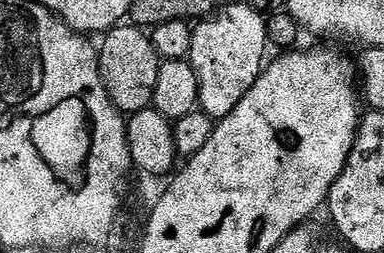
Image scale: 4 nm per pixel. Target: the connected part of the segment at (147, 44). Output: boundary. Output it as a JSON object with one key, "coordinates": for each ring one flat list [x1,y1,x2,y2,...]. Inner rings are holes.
{"coordinates":[[118,25,104,32,101,43,99,70,101,83,113,106,122,113,144,111,153,102,154,81,159,66,159,56,150,36,137,25]]}

